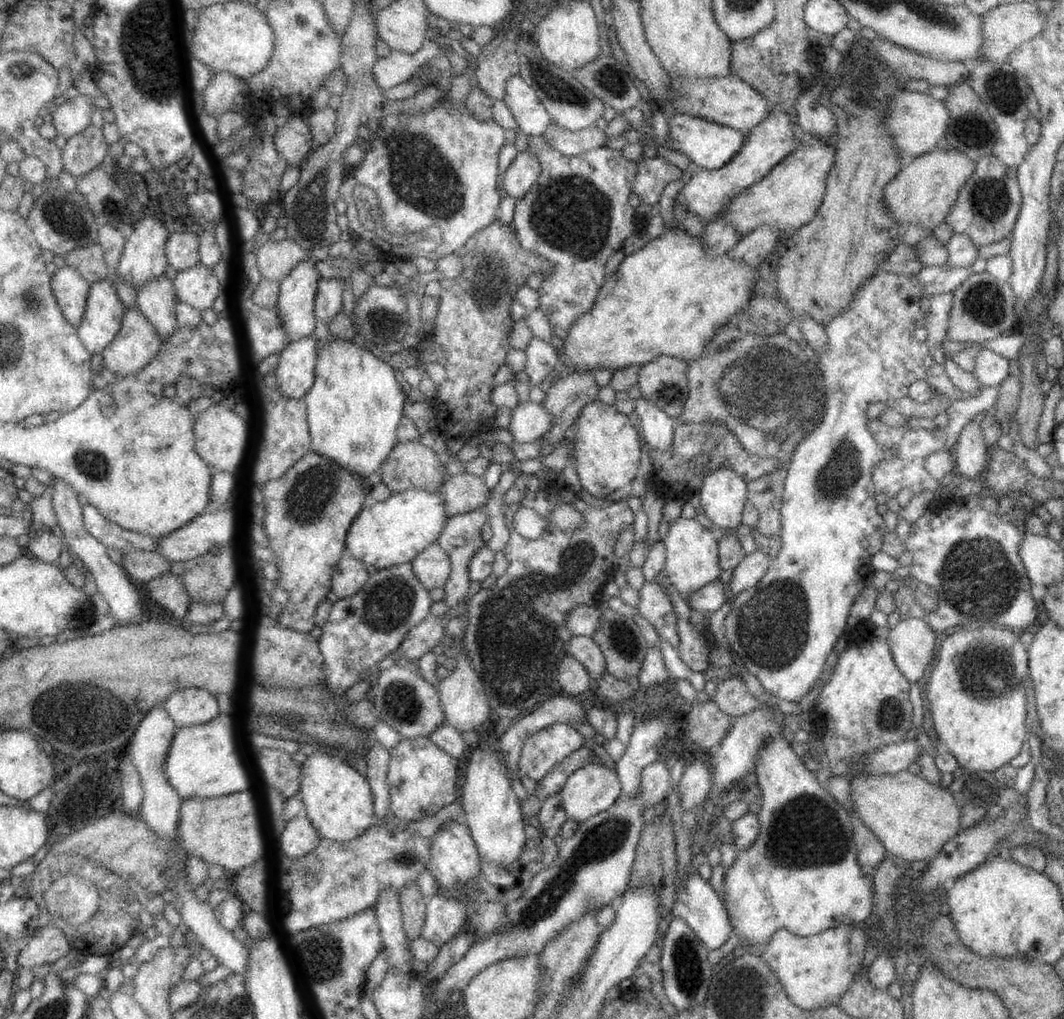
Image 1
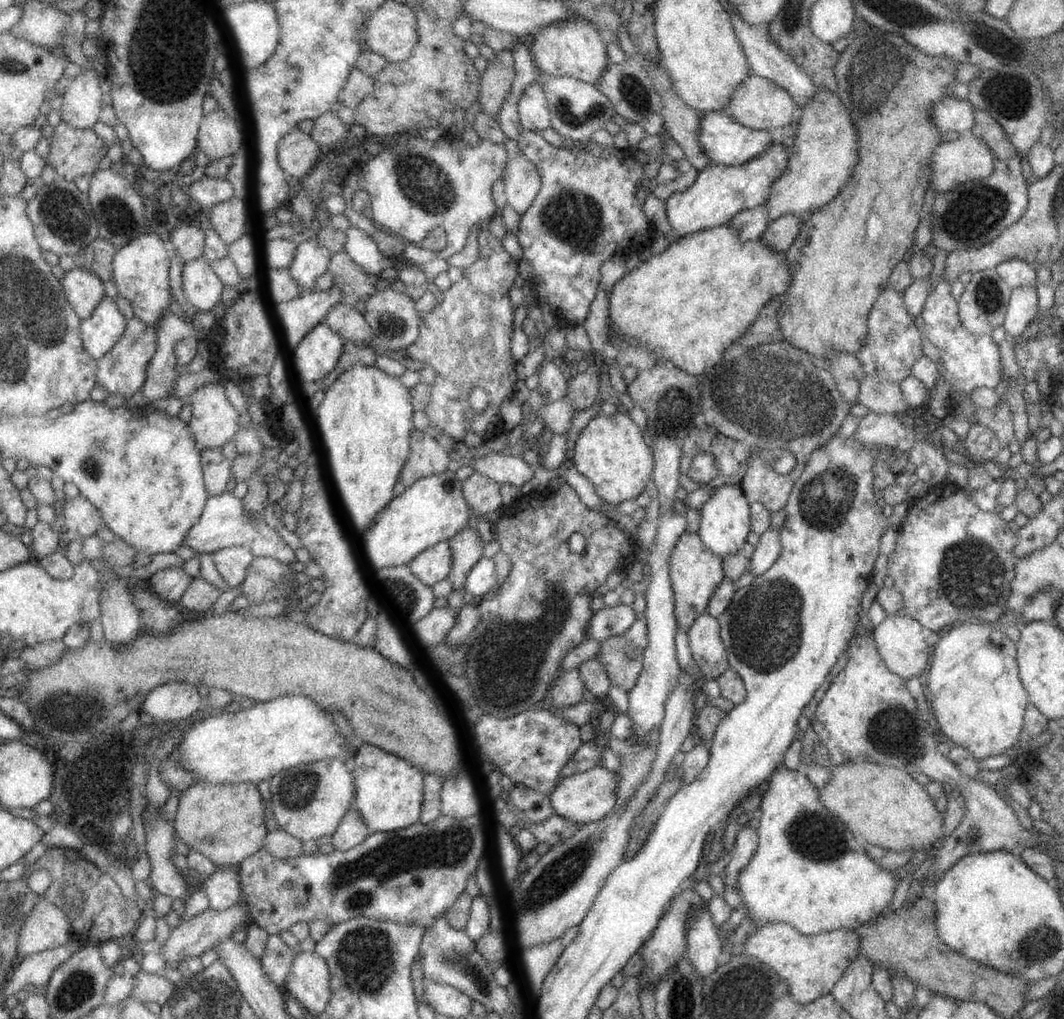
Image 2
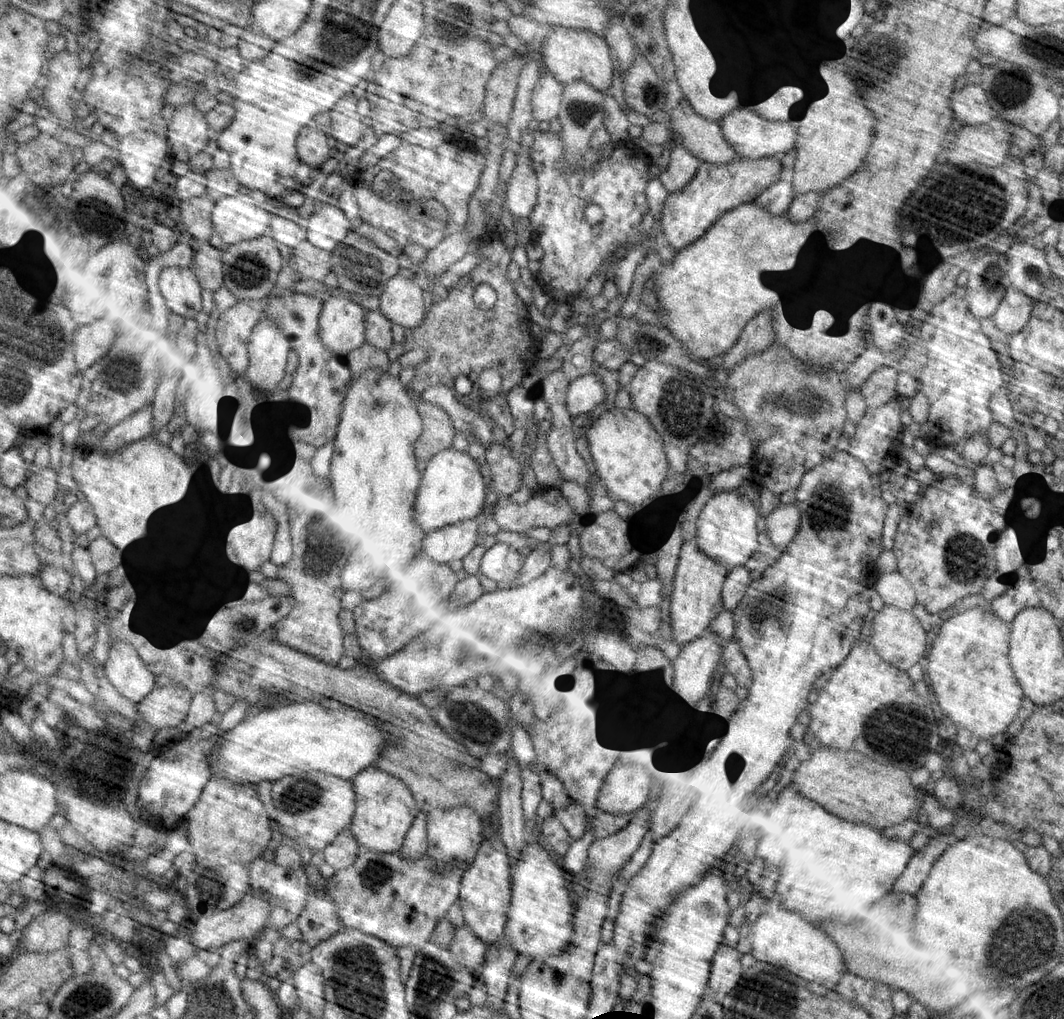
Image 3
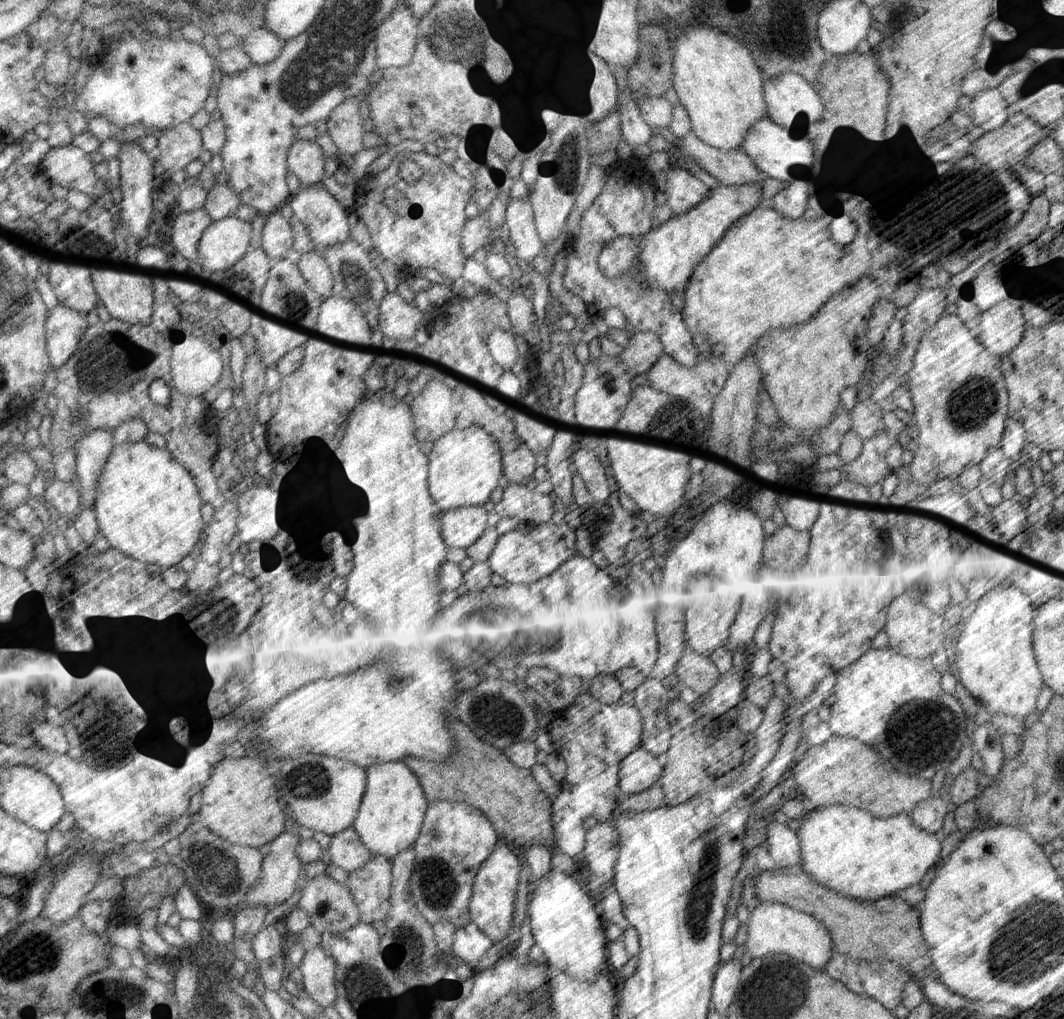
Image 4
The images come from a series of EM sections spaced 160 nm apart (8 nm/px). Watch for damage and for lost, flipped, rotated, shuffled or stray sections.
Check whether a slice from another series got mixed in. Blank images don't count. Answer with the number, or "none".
none

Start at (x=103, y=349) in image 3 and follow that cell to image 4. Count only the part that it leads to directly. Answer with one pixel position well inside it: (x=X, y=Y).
(x=67, y=329)

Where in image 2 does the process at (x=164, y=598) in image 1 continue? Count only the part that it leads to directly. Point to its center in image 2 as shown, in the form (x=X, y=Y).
(x=170, y=582)

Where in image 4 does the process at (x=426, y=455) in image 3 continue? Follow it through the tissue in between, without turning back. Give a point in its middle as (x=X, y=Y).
(x=434, y=411)

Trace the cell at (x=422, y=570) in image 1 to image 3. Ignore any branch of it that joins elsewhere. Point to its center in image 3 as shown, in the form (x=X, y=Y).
(x=448, y=544)

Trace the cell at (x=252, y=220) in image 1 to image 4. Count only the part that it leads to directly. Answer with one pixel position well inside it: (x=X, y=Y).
(x=225, y=243)

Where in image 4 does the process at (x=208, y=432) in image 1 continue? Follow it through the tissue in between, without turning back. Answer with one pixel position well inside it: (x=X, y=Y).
(x=197, y=369)

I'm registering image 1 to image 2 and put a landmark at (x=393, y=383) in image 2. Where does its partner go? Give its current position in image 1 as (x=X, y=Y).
(x=384, y=380)

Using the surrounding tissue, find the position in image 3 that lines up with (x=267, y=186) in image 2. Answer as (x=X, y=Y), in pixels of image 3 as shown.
(x=284, y=172)

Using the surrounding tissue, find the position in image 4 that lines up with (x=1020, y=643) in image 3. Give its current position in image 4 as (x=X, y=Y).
(x=1041, y=635)

